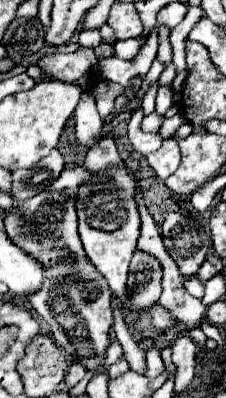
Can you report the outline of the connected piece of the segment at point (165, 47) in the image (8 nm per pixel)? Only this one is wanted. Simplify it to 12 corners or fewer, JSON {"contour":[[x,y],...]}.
{"contour":[[158,28],[160,48],[156,58],[164,68],[172,62],[172,46],[168,42],[170,30]]}

